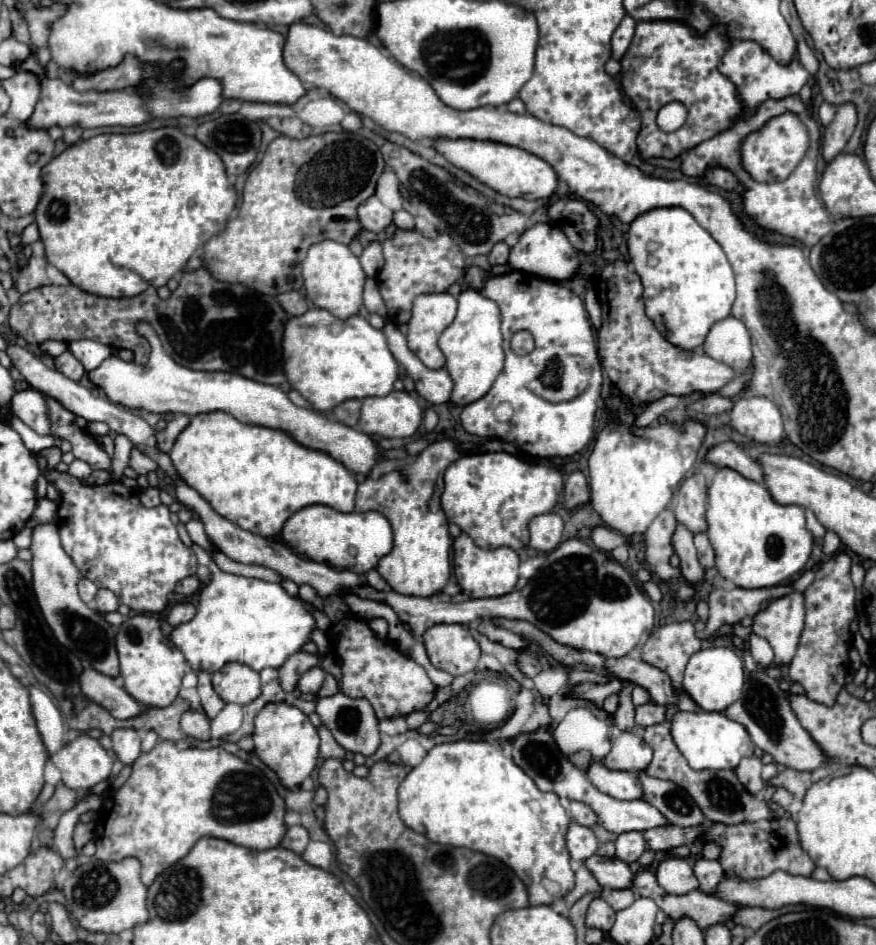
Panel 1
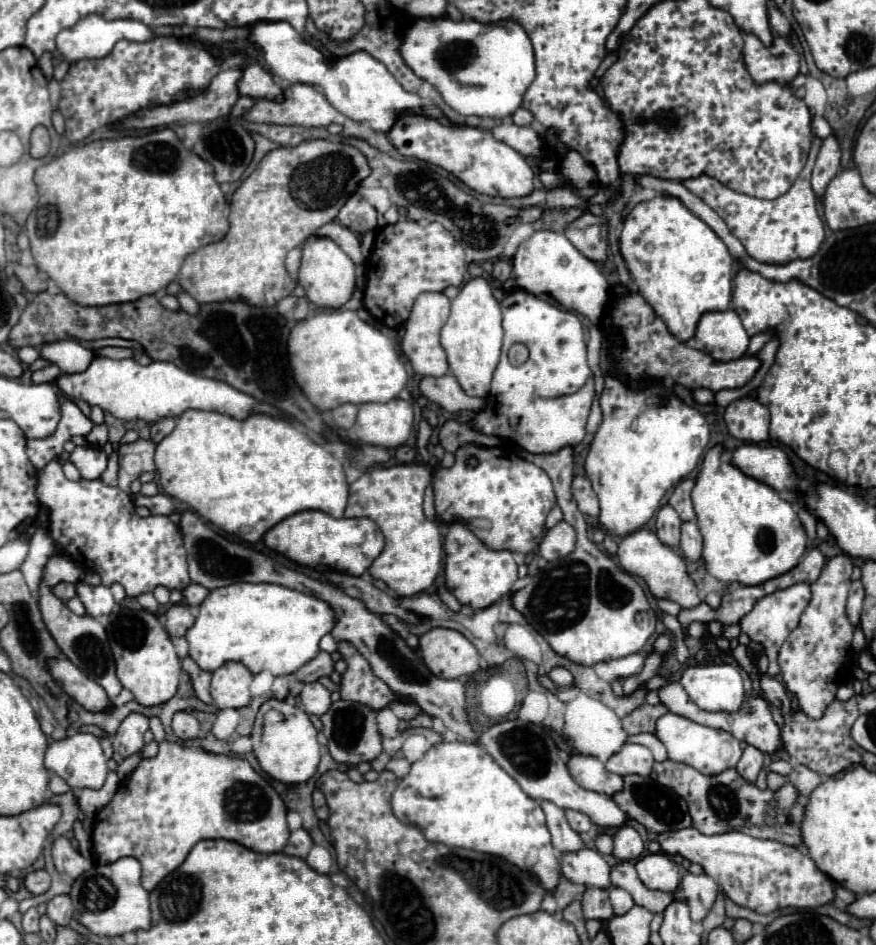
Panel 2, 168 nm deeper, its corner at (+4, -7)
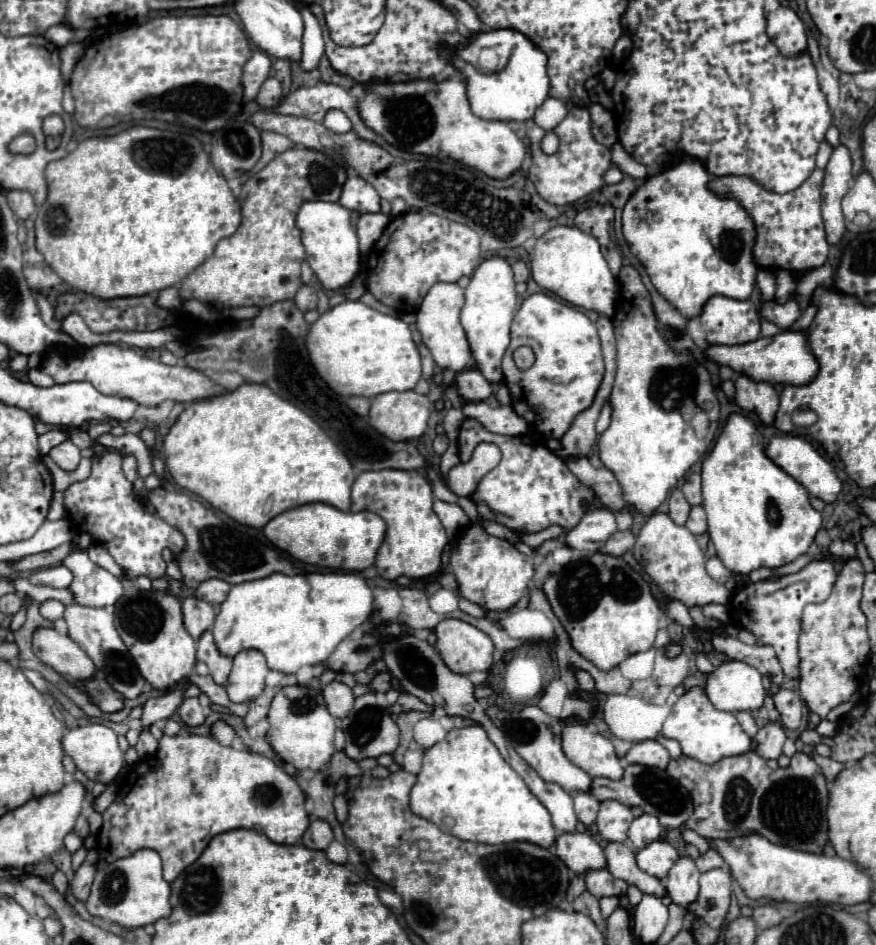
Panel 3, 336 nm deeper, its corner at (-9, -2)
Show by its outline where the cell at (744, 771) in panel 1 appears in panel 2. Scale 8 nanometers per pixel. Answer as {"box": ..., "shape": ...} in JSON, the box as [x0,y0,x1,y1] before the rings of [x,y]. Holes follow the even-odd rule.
{"box":[737,745,765,781],"shape":[[[747,745],[745,751],[743,751],[743,757],[737,763],[739,775],[743,775],[747,781],[755,781],[759,771],[761,771],[761,767],[763,767],[763,757],[765,757],[763,751],[759,751],[753,745]]]}

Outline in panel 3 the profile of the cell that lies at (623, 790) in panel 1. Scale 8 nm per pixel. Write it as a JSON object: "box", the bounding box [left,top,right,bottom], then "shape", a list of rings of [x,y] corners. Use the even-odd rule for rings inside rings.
{"box":[562,720,624,780],"shape":[[[566,720],[562,748],[568,760],[592,778],[604,776],[616,780],[624,776],[624,766],[616,756],[611,740],[598,734],[592,726],[584,726],[578,720]]]}

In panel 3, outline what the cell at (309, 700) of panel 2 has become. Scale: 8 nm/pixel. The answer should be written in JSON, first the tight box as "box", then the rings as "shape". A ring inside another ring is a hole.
{"box":[322,682,354,718],"shape":[[[340,682],[326,684],[322,688],[322,696],[324,696],[324,702],[328,706],[328,712],[332,716],[338,716],[338,718],[344,718],[354,704],[352,690],[346,684],[340,684]]]}

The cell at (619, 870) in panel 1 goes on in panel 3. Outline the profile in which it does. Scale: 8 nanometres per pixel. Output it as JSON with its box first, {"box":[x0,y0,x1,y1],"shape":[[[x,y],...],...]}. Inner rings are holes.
{"box":[556,834,608,874],"shape":[[[560,834],[556,840],[556,856],[576,874],[588,870],[602,870],[608,866],[604,848],[590,834]]]}

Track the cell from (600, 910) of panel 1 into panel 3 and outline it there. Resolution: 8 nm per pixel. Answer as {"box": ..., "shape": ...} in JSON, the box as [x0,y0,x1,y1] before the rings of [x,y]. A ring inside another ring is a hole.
{"box":[586,870,628,898],"shape":[[[588,870],[586,872],[586,890],[596,898],[606,896],[622,896],[626,894],[628,884],[624,880],[612,878],[608,870]]]}

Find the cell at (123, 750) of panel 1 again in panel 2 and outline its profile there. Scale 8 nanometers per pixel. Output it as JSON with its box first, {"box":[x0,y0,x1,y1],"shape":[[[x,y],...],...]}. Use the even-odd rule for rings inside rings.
{"box":[113,713,149,763],"shape":[[[129,713],[123,723],[119,725],[119,731],[113,735],[113,759],[121,763],[125,757],[141,751],[143,733],[149,729],[149,717],[141,713]]]}

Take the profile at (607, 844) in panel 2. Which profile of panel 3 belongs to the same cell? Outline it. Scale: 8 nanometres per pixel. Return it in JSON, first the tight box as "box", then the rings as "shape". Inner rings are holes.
{"box":[598,800,634,842],"shape":[[[604,800],[598,812],[598,832],[606,842],[624,842],[628,838],[630,822],[634,820],[628,806],[616,800]]]}

